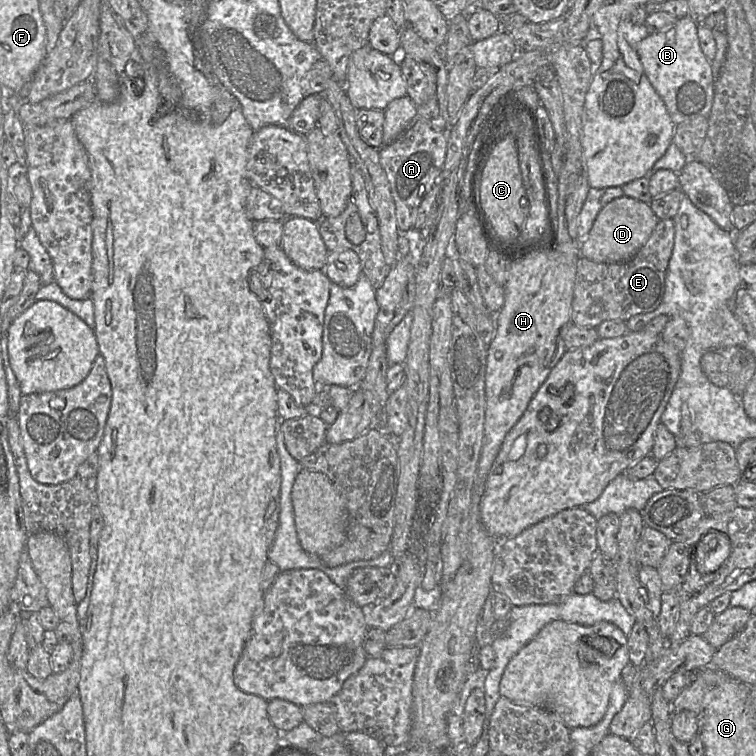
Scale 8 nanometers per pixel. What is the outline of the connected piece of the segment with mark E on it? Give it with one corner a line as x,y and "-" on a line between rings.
660,220
646,244
629,261
598,263
580,257
572,300
573,325
597,328
606,320
626,322
635,315
654,311
664,296
666,270
674,239
674,220

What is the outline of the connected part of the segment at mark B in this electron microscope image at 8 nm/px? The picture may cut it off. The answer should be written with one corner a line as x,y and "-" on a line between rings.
689,15
679,18
667,30
649,34
637,45
637,53
650,83
661,97
675,125
698,118
709,118
714,102
715,77
711,62
703,53
698,38
698,24

